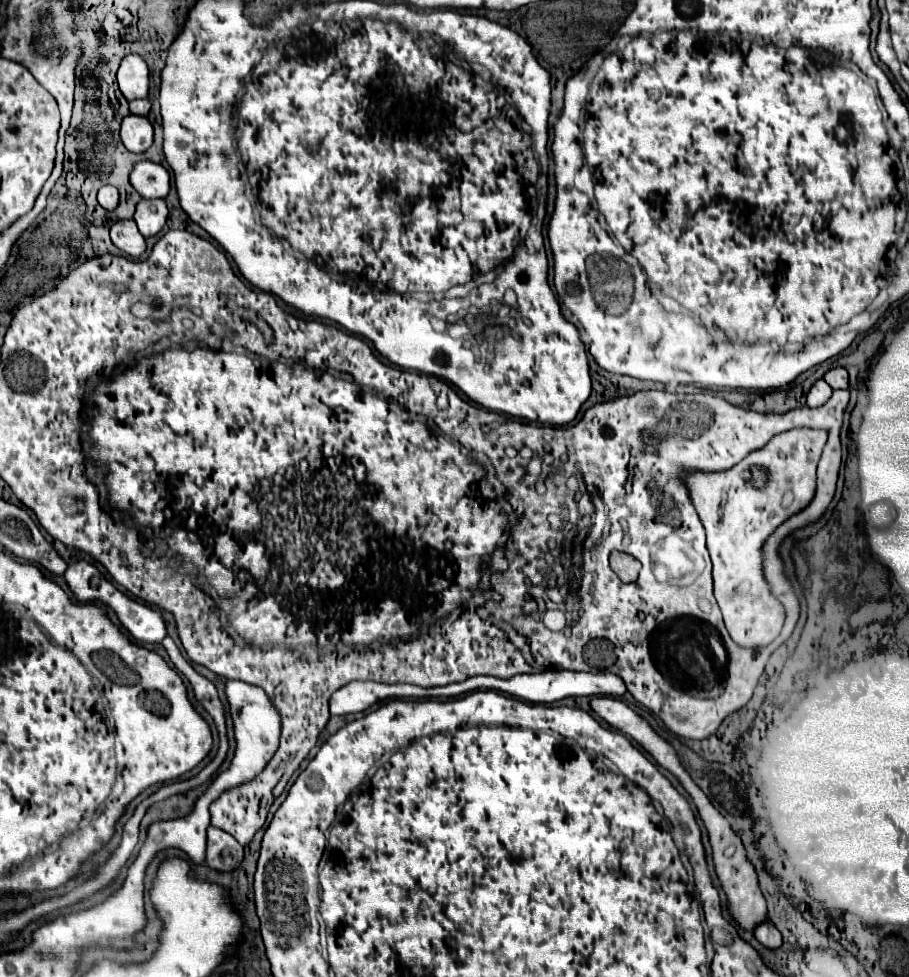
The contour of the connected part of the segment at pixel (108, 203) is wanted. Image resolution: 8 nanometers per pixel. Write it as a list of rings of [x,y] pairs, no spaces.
[[[102,186],[98,192],[98,202],[106,210],[114,210],[118,206],[118,190],[114,186]]]

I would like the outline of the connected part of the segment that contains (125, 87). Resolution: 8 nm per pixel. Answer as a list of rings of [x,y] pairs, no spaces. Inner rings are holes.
[[[126,54],[118,68],[118,86],[126,100],[146,98],[150,90],[150,72],[138,54]]]

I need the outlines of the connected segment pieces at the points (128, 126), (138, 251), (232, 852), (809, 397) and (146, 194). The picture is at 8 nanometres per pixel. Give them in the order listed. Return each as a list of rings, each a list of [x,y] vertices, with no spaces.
[[[128,114],[122,120],[120,128],[120,140],[126,146],[126,150],[134,154],[142,154],[152,146],[152,124],[144,116]]]
[[[116,220],[110,228],[110,236],[114,246],[132,258],[140,258],[146,252],[146,240],[134,220]]]
[[[214,826],[208,828],[208,850],[206,850],[206,864],[218,872],[232,872],[240,866],[244,858],[244,848],[224,830]]]
[[[816,380],[816,384],[810,388],[810,392],[806,394],[806,404],[808,406],[820,406],[820,404],[824,404],[828,398],[830,398],[830,394],[832,394],[832,388],[824,382],[824,380]]]
[[[142,160],[130,174],[130,184],[142,198],[166,198],[170,190],[170,174],[164,166]]]

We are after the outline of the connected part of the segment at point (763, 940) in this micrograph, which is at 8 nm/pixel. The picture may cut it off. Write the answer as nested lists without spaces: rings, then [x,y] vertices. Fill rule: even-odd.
[[[762,922],[762,924],[754,930],[754,936],[756,936],[756,940],[758,940],[762,946],[766,946],[766,948],[770,948],[770,950],[776,950],[776,948],[782,946],[782,936],[780,936],[780,932],[772,926],[772,922]]]

